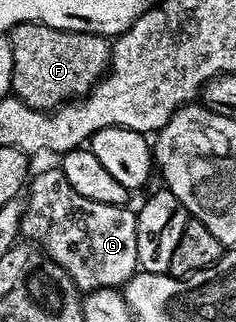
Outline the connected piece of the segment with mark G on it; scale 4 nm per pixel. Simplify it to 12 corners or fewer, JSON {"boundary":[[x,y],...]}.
{"boundary":[[58,168],[26,190],[21,235],[77,290],[138,273],[135,209]]}

